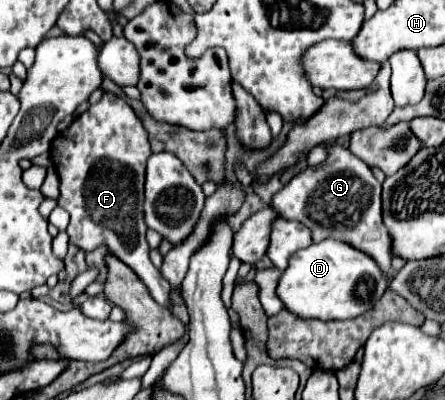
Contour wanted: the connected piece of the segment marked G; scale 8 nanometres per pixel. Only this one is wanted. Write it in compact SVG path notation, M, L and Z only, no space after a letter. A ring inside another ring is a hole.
M335 142L327 144L327 160L323 164L319 164L317 168L307 166L297 176L293 176L273 196L271 208L277 212L279 218L297 220L297 222L305 224L311 230L313 242L321 242L321 240L327 240L327 238L347 242L353 248L357 248L359 252L373 258L383 274L389 274L391 256L389 256L389 234L387 234L387 230L381 222L381 184L375 180L371 168L367 164L363 164L355 154L351 154L349 148L345 148L341 144L335 144Z

